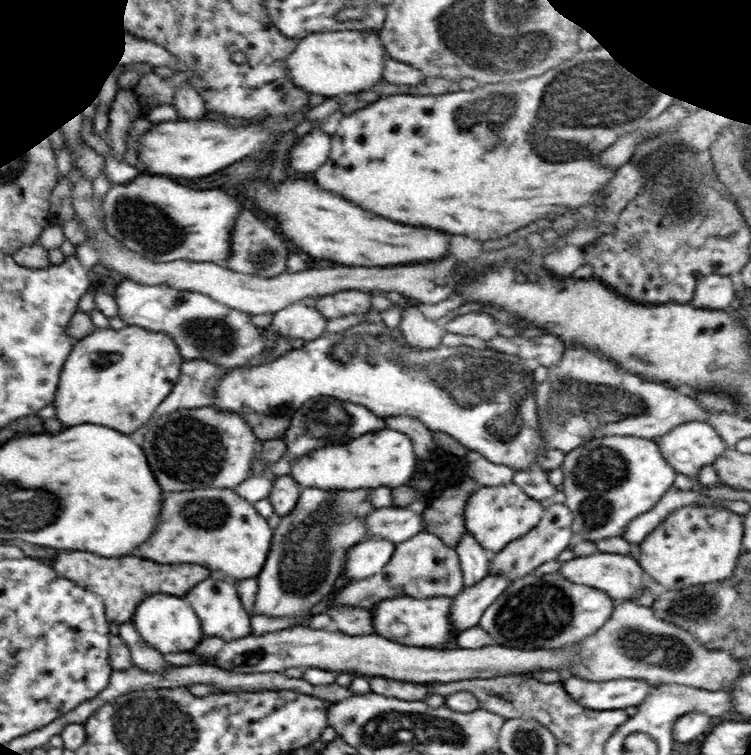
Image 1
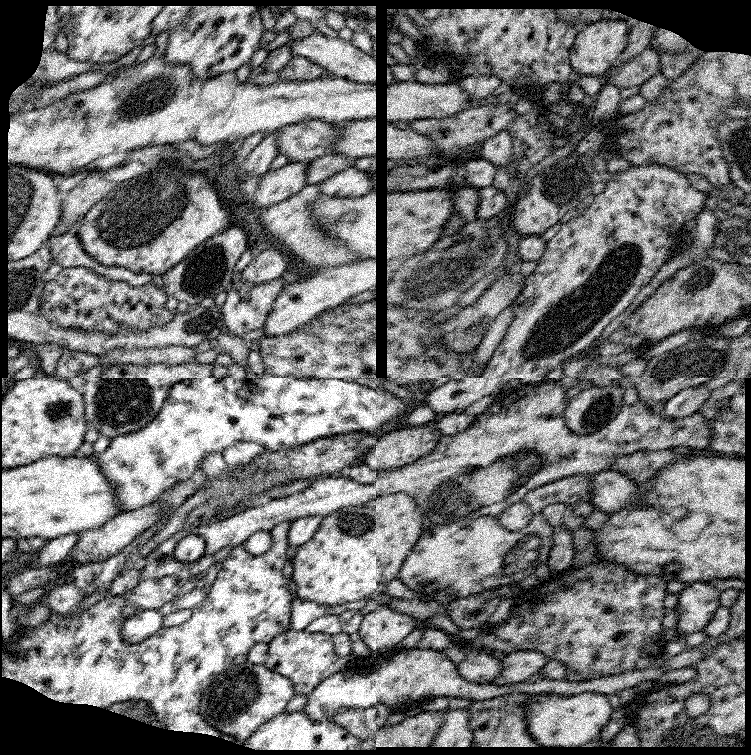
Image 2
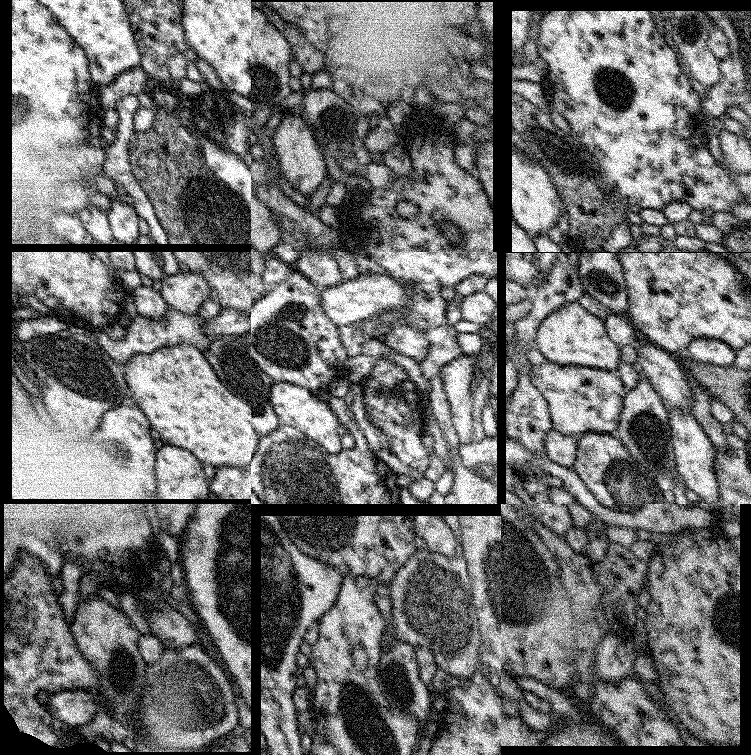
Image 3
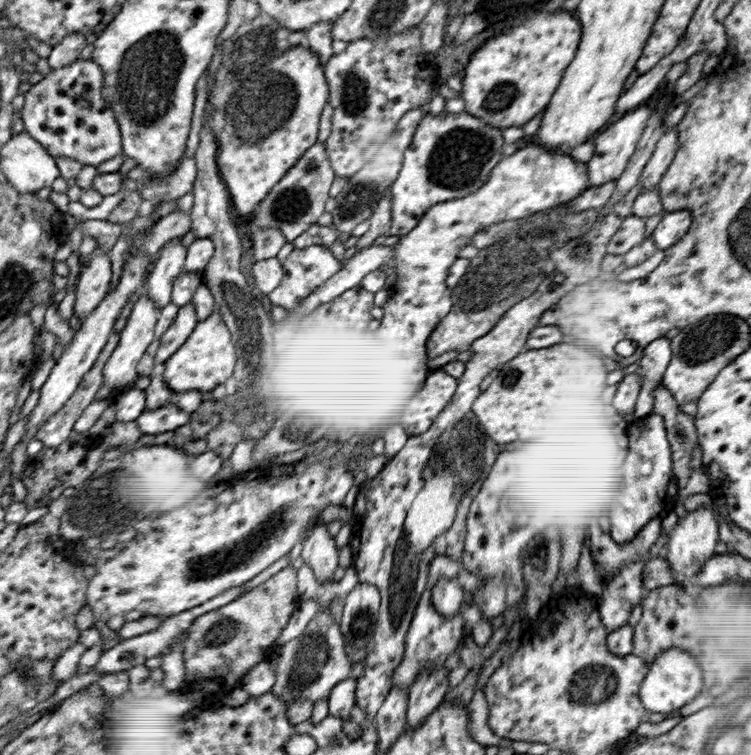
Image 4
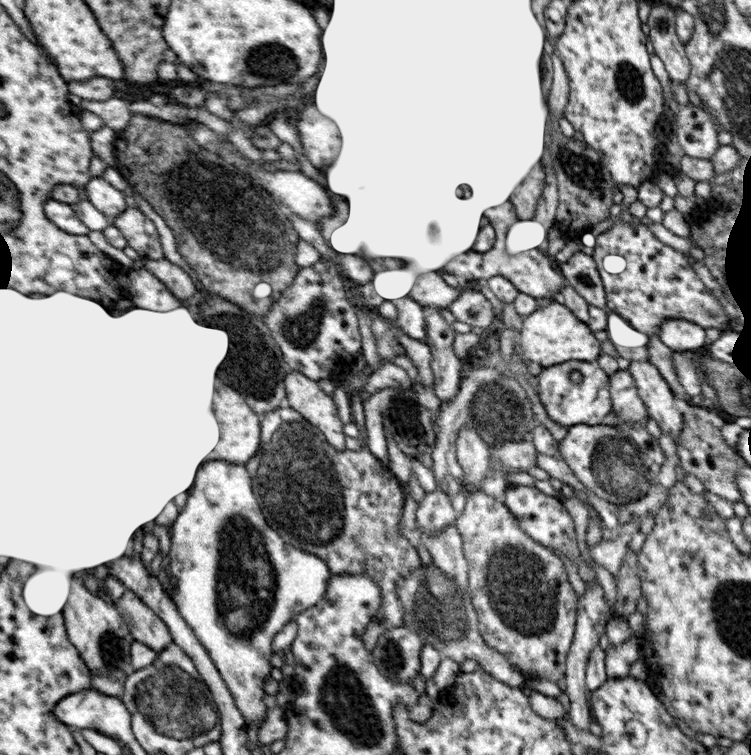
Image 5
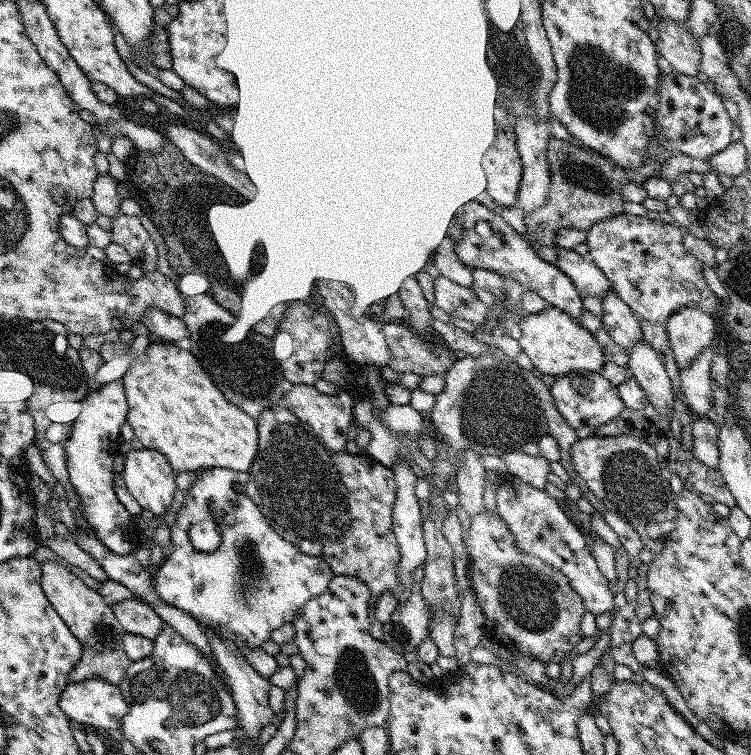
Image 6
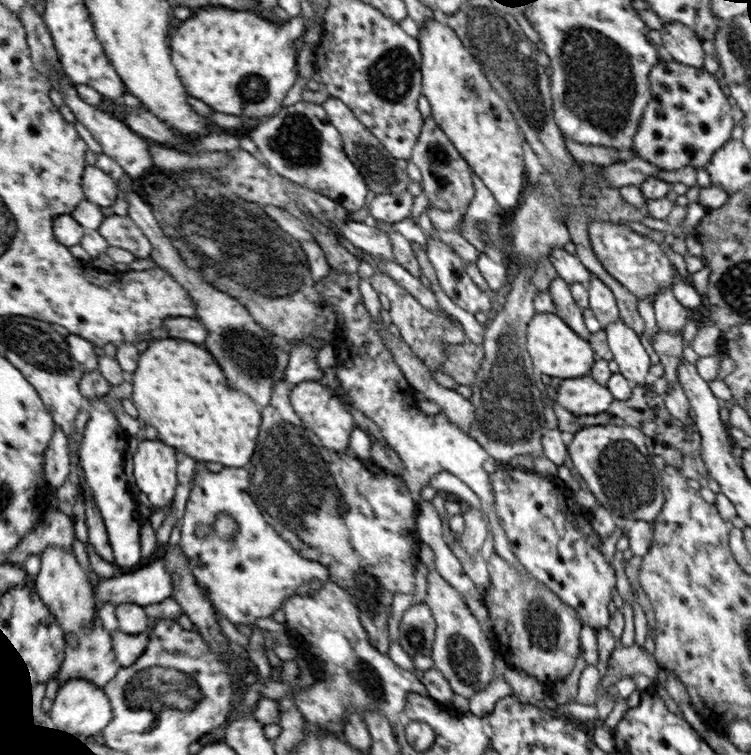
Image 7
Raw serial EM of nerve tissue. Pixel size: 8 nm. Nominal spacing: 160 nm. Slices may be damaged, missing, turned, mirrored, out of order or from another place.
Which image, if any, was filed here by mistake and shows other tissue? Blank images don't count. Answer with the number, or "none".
1

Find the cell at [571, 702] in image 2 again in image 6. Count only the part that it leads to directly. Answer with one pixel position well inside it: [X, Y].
[93, 702]

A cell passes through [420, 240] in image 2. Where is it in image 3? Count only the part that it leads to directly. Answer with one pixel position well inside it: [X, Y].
[569, 337]

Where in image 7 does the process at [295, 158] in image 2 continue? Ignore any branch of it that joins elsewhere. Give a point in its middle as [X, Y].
[601, 301]

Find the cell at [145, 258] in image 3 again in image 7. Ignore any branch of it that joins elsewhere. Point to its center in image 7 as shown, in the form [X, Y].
[118, 230]

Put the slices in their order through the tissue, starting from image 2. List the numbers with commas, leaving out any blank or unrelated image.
2, 4, 7, 6, 5, 3

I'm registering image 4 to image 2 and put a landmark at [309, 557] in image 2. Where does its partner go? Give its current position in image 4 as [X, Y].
[557, 354]

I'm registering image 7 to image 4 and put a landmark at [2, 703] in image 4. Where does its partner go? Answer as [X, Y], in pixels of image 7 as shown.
[730, 716]

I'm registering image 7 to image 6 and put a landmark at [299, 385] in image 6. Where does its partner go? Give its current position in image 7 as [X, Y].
[305, 382]

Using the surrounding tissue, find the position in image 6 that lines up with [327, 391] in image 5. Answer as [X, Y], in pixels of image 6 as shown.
[325, 398]

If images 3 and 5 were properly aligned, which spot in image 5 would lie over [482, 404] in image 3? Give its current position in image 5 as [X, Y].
[487, 413]

